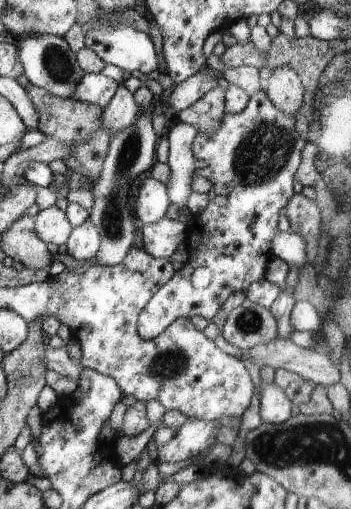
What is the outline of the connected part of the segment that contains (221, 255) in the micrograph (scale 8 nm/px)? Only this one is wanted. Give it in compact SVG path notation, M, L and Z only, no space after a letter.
M262 89L249 97L247 106L239 114L225 112L219 130L211 136L197 132L191 148L201 165L194 170L193 177L206 177L212 183L212 188L207 193L208 205L196 215L196 223L200 227L198 233L202 240L196 250L192 249L192 244L186 244L188 260L185 265L156 290L146 309L139 314L140 337L153 340L178 318L200 315L212 320L232 293L248 289L252 283L264 279L267 265L274 256L271 244L278 234L280 209L284 209L294 195L294 173L297 173L302 163L302 154L307 146L302 135L298 135L294 129L296 122L296 117L281 112Z

